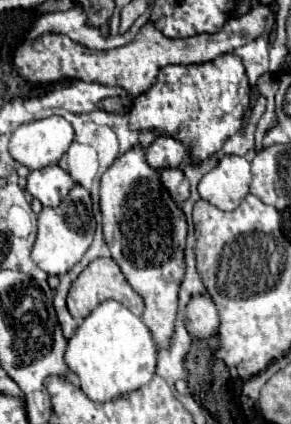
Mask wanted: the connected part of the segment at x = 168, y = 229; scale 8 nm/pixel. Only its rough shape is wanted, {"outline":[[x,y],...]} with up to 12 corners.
{"outline":[[133,145],[101,177],[103,237],[167,349],[187,221]]}

